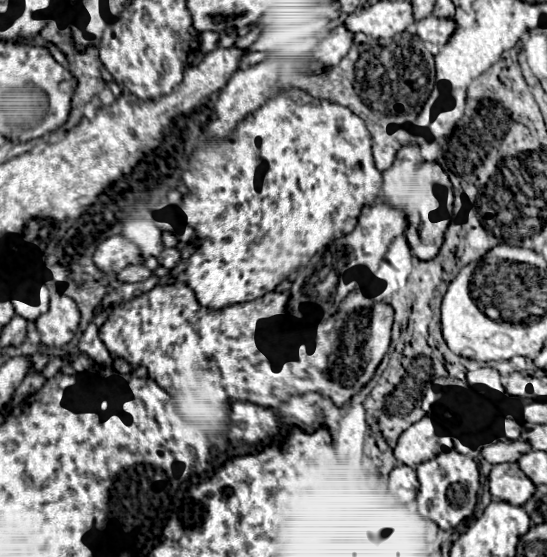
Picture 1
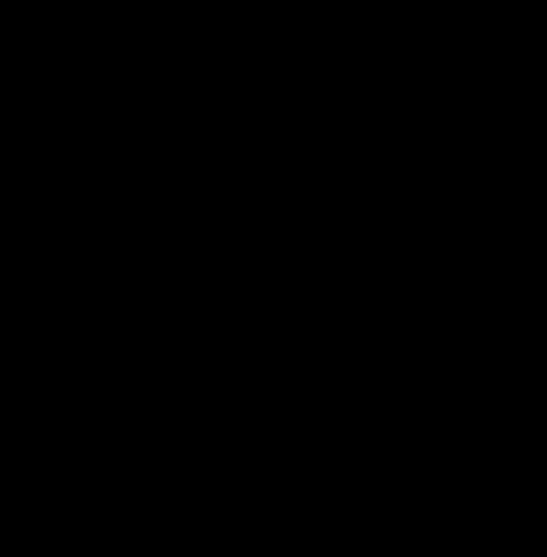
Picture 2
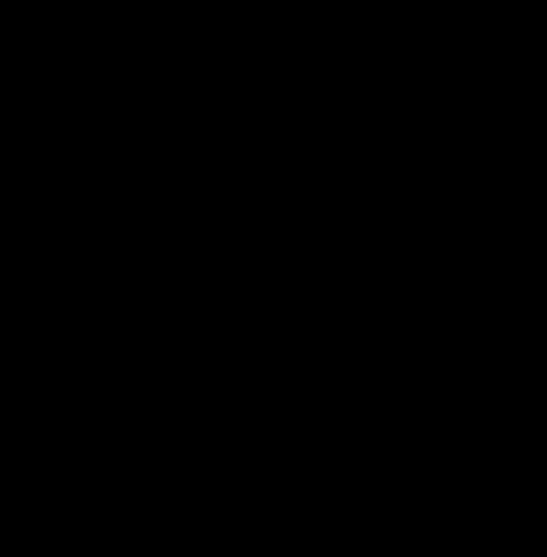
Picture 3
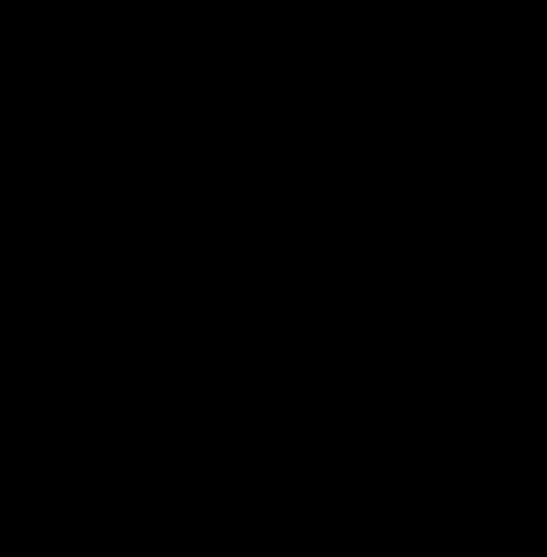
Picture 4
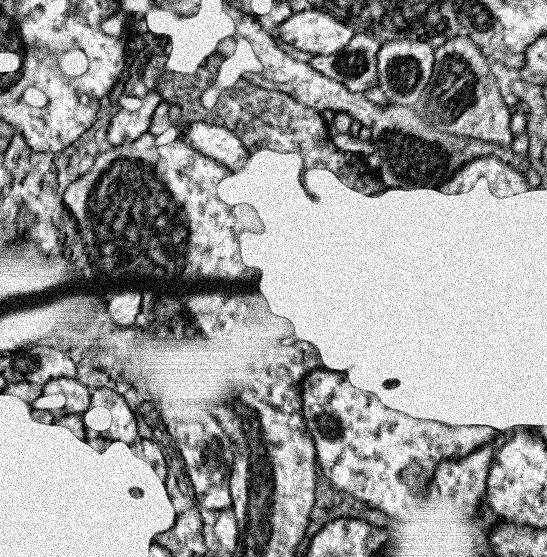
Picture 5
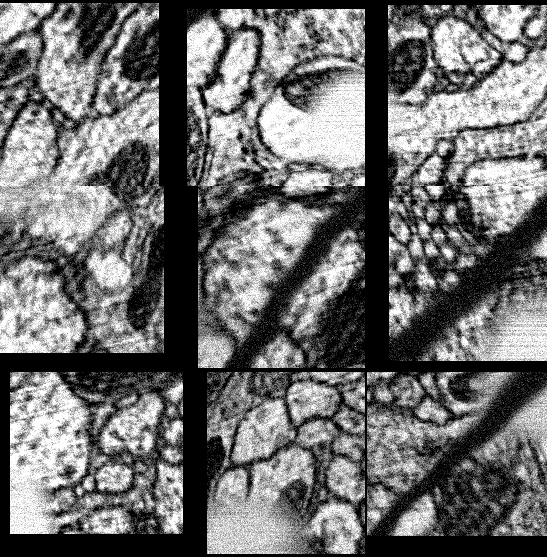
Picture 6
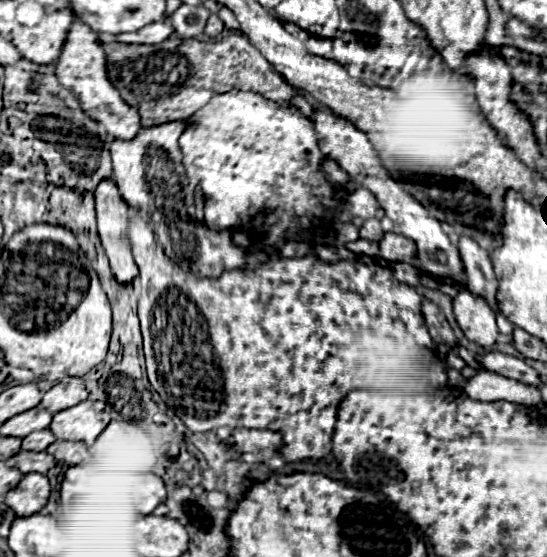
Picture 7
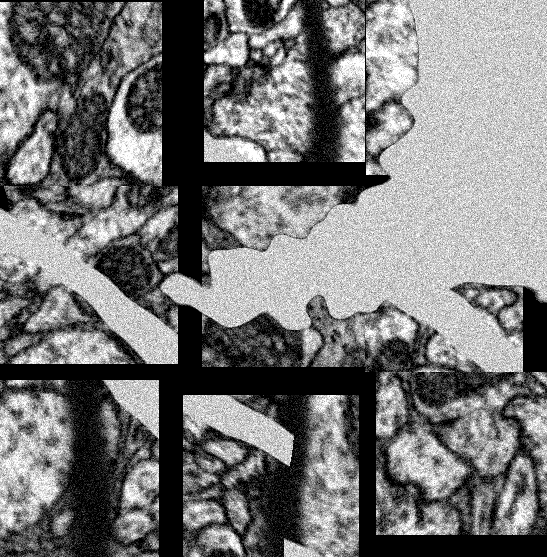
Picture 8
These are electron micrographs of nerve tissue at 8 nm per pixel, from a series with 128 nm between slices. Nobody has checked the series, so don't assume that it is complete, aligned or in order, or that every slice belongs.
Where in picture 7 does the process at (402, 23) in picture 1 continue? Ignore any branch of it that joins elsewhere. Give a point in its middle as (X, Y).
(121, 11)

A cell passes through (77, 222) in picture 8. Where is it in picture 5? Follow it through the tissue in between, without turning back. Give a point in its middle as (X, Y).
(539, 59)

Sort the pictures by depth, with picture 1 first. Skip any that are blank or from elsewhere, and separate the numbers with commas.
1, 7, 6, 5, 8

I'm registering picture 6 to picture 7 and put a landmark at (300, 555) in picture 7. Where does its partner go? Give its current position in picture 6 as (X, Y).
(29, 340)

